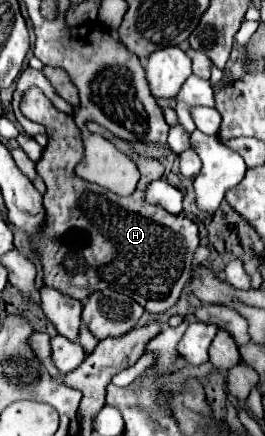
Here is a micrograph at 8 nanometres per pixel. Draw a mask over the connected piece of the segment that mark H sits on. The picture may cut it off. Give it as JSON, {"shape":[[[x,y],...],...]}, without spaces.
{"shape":[[[30,88],[24,94],[20,109],[28,119],[44,124],[45,128],[48,128],[48,146],[44,148],[42,158],[36,164],[36,172],[40,178],[44,178],[44,184],[48,188],[44,194],[46,224],[42,228],[42,234],[36,236],[36,252],[38,252],[38,258],[44,268],[44,284],[58,288],[60,292],[66,292],[66,294],[78,298],[80,302],[84,302],[96,290],[110,288],[110,290],[122,290],[126,296],[138,300],[138,304],[142,304],[144,310],[154,312],[154,314],[172,308],[178,302],[180,292],[184,290],[184,286],[188,284],[188,280],[194,274],[194,254],[200,246],[200,238],[198,238],[198,226],[190,218],[186,218],[182,214],[174,216],[174,214],[166,212],[162,206],[148,204],[144,200],[148,184],[152,180],[162,178],[164,166],[156,158],[138,156],[128,142],[114,136],[96,122],[88,122],[86,125],[90,132],[101,134],[112,142],[121,152],[136,162],[136,166],[142,174],[138,188],[132,196],[128,196],[128,198],[116,196],[116,194],[108,192],[106,188],[92,186],[90,182],[76,176],[74,168],[82,162],[84,146],[82,146],[80,130],[76,128],[72,116],[58,112],[38,88]]]}

